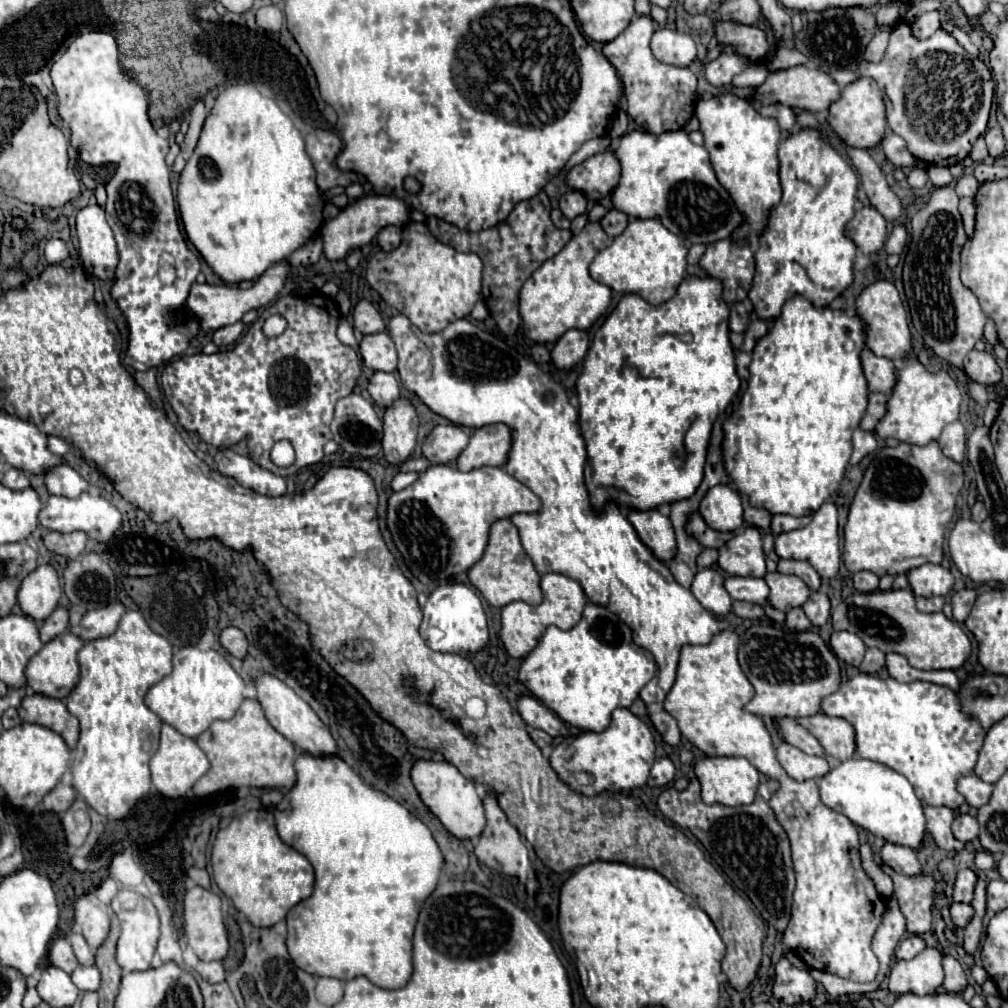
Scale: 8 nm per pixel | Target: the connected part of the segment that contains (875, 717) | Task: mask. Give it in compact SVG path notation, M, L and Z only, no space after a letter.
M858 673L842 683L836 693L824 697L820 707L828 717L842 717L854 727L858 757L902 773L920 801L950 809L966 803L956 789L956 781L974 771L984 731L960 711L952 689L924 681L898 683L892 677Z

